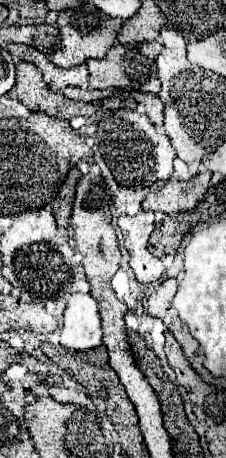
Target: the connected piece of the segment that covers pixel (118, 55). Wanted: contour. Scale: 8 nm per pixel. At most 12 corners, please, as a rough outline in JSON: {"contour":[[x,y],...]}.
{"contour":[[156,41],[116,43],[88,59],[90,87],[156,95]]}

